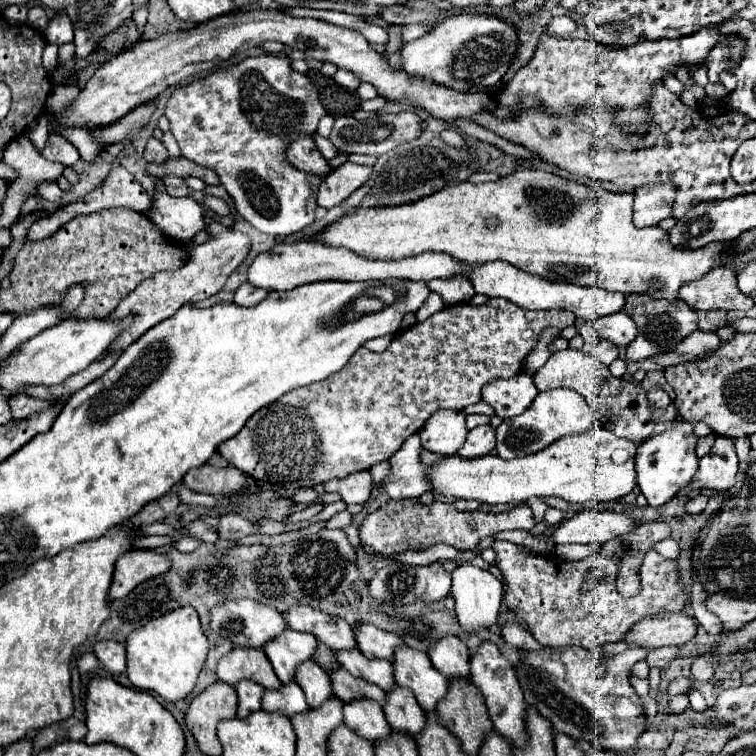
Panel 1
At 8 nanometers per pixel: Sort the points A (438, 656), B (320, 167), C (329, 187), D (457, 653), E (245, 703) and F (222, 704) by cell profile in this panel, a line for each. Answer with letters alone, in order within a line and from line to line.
A D
B
C
E
F

